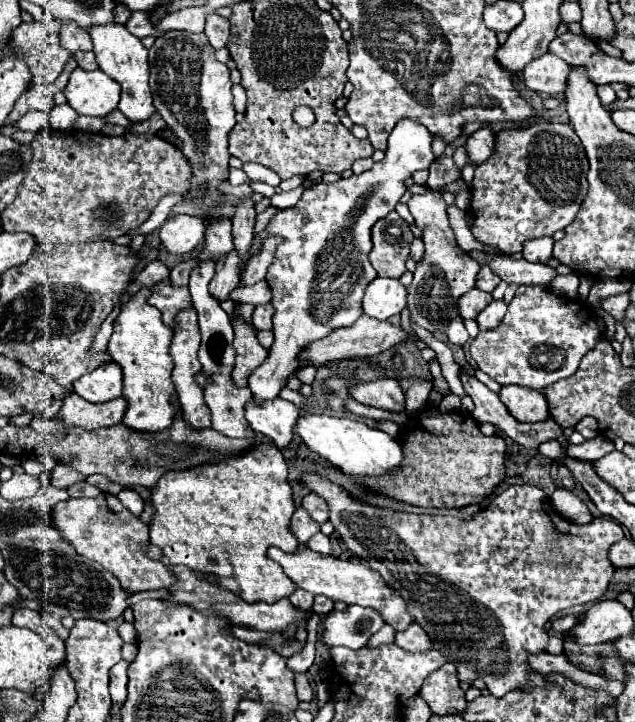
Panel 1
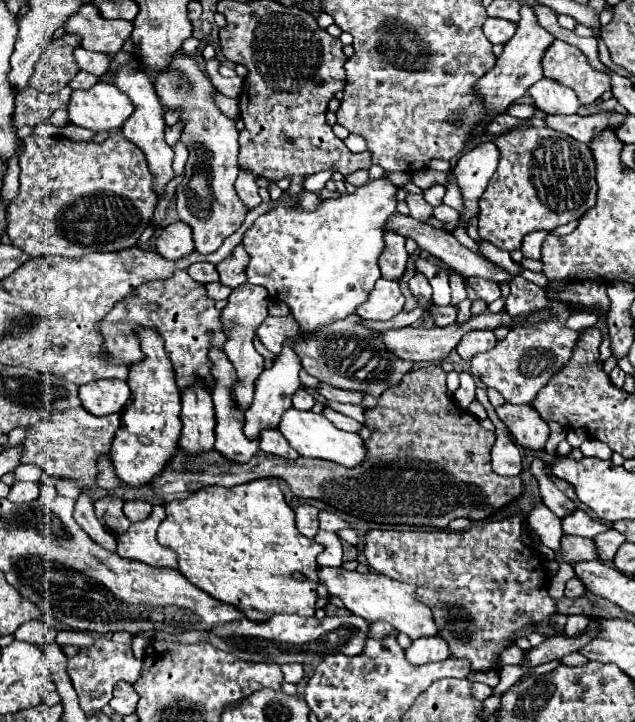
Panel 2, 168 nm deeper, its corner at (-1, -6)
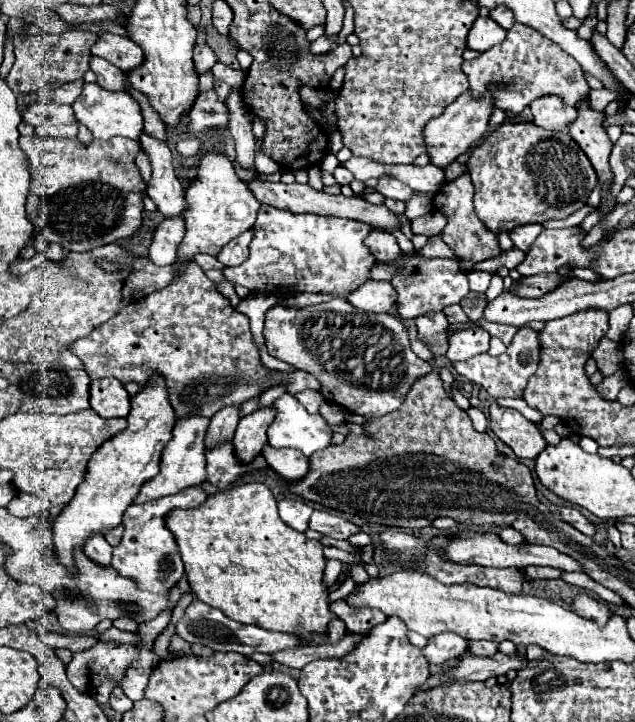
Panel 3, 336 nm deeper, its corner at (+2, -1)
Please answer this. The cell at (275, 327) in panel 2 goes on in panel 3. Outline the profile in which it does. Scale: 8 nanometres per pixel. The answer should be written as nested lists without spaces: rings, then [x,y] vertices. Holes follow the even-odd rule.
[[[344,298],[306,308],[274,306],[266,312],[264,338],[270,356],[310,372],[320,382],[326,402],[368,420],[398,410],[416,378],[434,370],[432,364],[412,352],[408,330],[400,318],[386,312],[368,314],[356,310]],[[320,336],[324,338],[324,346],[318,342]],[[334,336],[340,336],[340,344],[332,344]]]

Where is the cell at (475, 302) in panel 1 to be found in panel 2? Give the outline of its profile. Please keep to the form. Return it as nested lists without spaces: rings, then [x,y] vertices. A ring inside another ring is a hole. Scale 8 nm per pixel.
[[[445,305],[445,307],[435,307],[433,319],[437,325],[451,325],[455,323],[457,317],[457,307],[455,305]]]

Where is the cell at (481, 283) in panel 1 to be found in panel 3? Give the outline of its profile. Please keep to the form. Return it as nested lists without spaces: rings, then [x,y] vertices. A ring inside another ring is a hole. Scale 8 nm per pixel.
[[[474,270],[468,274],[468,282],[470,282],[470,290],[472,292],[478,292],[478,294],[484,294],[488,284],[490,284],[490,274],[488,272],[480,272],[480,270]]]

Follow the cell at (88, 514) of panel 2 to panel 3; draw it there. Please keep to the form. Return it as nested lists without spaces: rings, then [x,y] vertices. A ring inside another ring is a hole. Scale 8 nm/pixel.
[[[92,536],[84,544],[84,554],[92,560],[98,562],[98,566],[108,566],[112,558],[112,546],[106,542],[102,536]]]

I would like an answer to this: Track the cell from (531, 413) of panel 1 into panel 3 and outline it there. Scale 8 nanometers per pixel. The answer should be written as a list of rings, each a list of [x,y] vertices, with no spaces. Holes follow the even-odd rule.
[[[496,402],[490,406],[490,430],[508,444],[518,458],[532,460],[546,448],[546,440],[536,424],[526,420],[520,412],[498,406]]]

